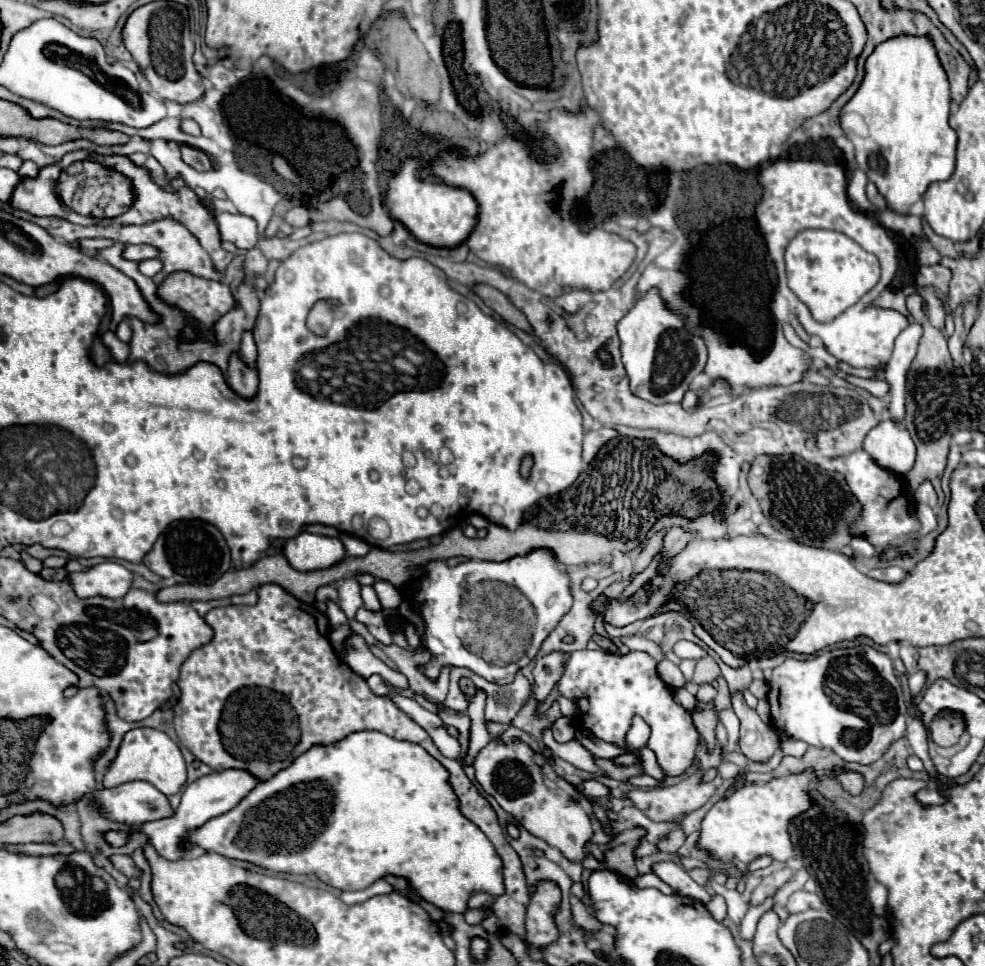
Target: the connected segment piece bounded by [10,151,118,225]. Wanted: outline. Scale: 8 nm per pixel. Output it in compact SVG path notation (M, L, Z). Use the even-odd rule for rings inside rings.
M74 151L74 153L68 153L64 159L52 163L52 167L42 167L36 177L26 177L26 179L22 179L22 181L16 185L14 193L12 193L10 205L12 205L14 209L26 211L26 213L30 213L30 215L38 215L38 217L62 217L62 219L68 219L68 221L80 223L80 225L96 225L96 223L100 223L100 225L118 225L118 217L96 221L96 219L92 219L92 217L82 217L82 215L74 213L72 209L68 209L68 207L60 201L60 197L58 197L58 193L56 193L56 179L58 179L60 171L62 171L64 167L68 167L70 163L82 161L82 159L88 159L88 157L90 157L88 151ZM44 181L52 181L52 185L44 185Z

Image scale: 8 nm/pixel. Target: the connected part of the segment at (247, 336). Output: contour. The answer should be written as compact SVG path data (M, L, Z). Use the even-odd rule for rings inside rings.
M244 331L244 339L242 339L240 353L242 353L242 359L250 367L254 367L254 363L256 363L256 345L254 345L254 339L252 339L252 333L250 331Z

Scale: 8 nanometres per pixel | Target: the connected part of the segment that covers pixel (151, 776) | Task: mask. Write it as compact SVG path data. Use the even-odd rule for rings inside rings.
M148 727L128 731L118 747L116 757L110 761L106 769L104 787L116 787L136 779L144 779L152 783L156 789L160 789L168 797L174 795L174 789L182 789L182 783L186 783L186 761L182 757L182 751L164 731L156 731Z

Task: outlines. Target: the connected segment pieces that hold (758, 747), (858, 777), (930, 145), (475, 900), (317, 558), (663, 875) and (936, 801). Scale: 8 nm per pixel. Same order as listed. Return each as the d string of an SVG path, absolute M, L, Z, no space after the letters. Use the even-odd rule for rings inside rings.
M748 689L744 691L744 695L742 691L734 693L732 707L742 721L740 751L752 761L766 761L780 747L780 737L776 729L770 723L764 723L760 715L754 711L756 705L758 705L758 699ZM736 699L742 699L742 701L736 701ZM744 699L752 709L744 703Z
M840 767L832 769L832 777L844 787L848 795L860 795L864 789L864 775L856 771L844 771Z
M896 35L874 47L864 65L864 79L852 99L840 109L840 125L854 143L856 161L868 179L886 197L888 207L896 213L908 213L922 199L934 181L944 181L954 173L956 133L948 125L950 115L950 81L938 57L930 35Z
M474 893L468 901L468 907L486 907L490 909L490 903L492 903L492 895L488 893Z
M302 531L292 537L284 545L284 555L296 571L316 571L324 567L332 567L332 563L340 563L346 557L344 543L338 537L324 537Z
M674 861L656 863L654 865L654 873L684 897L692 897L692 899L696 899L700 903L708 903L710 901L710 895L706 893L706 889L702 889L698 883L694 883L690 879L690 875L686 873L686 869L680 867L678 863L674 863Z
M930 785L926 789L922 789L918 795L918 801L922 801L924 805L942 805L946 801L946 797L940 793L940 789L936 785Z

